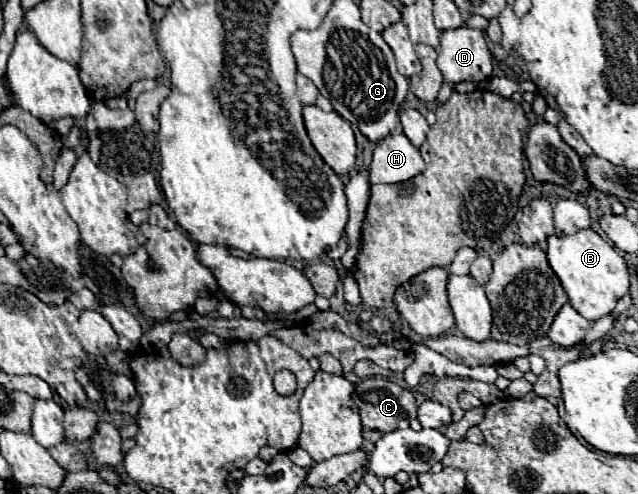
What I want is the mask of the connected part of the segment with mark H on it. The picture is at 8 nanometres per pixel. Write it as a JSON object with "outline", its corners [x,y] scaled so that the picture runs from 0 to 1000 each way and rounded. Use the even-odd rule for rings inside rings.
{"outline":[[[633,269],[602,277],[580,334],[580,370],[630,370],[665,346],[658,302],[649,298]]]}

